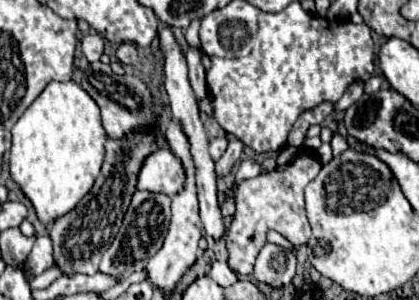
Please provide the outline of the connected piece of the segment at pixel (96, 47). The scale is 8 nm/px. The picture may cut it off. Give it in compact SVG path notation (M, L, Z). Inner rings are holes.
M91 32L91 34L83 36L81 50L83 50L83 56L89 62L97 62L101 58L101 54L103 54L103 38L97 32Z

